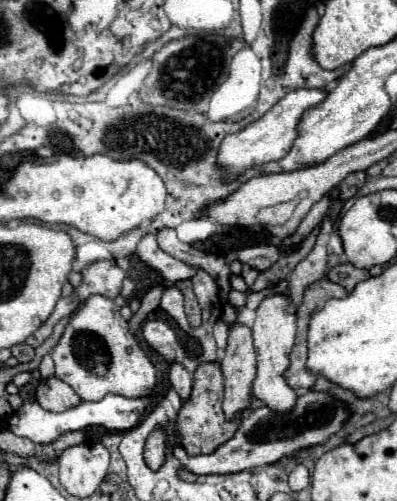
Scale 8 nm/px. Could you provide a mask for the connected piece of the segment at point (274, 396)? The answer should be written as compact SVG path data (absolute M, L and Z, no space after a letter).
M272 294L262 300L260 308L256 310L256 322L252 326L254 332L254 348L258 354L258 376L254 380L254 398L258 398L264 406L270 410L276 410L276 414L288 414L292 406L296 404L296 390L288 386L284 380L284 372L290 366L290 350L294 346L296 338L296 316L286 314L284 308L290 304L290 296L278 296Z

